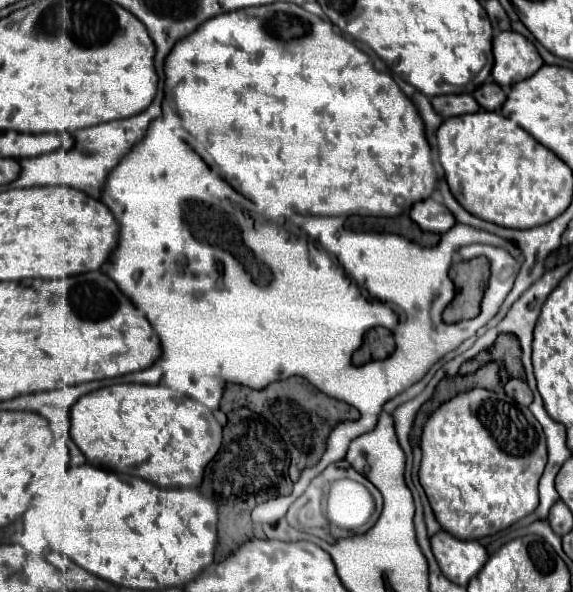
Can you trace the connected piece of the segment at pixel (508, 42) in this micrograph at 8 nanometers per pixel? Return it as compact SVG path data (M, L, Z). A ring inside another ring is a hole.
M500 32L494 38L494 68L492 78L508 88L530 78L542 68L542 58L534 44L518 32Z

